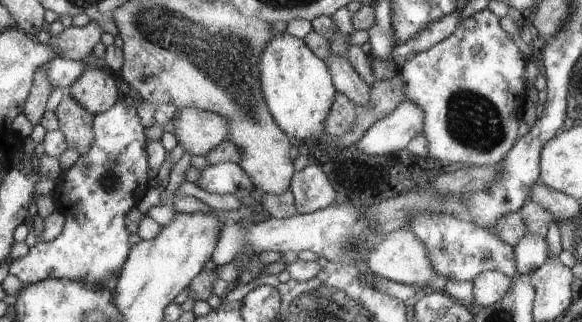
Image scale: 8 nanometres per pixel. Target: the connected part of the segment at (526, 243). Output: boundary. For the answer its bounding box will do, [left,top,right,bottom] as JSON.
[513,235,549,275]

